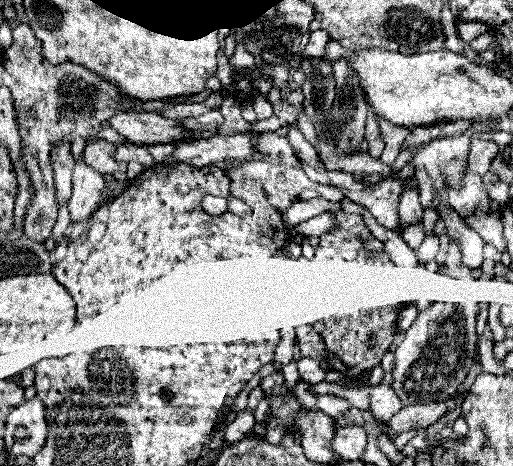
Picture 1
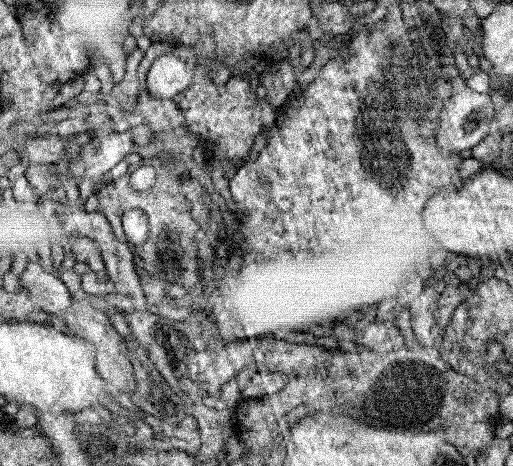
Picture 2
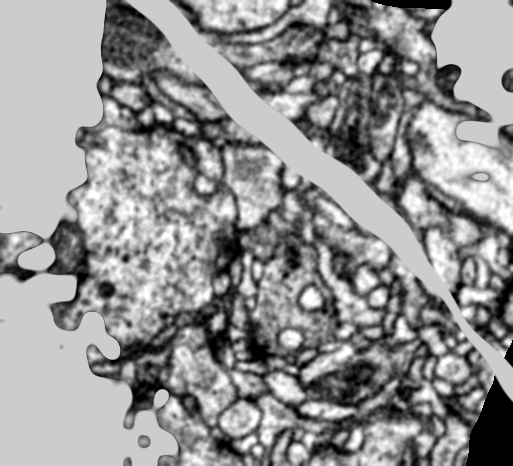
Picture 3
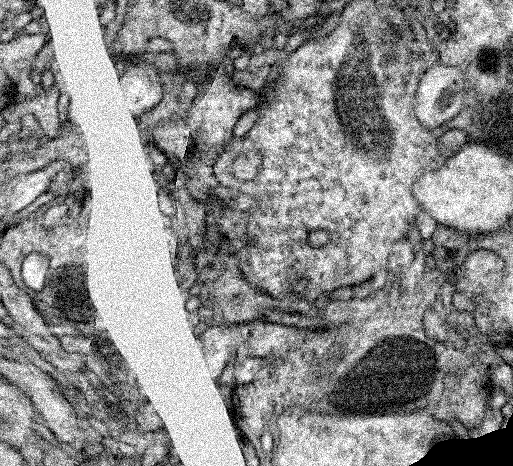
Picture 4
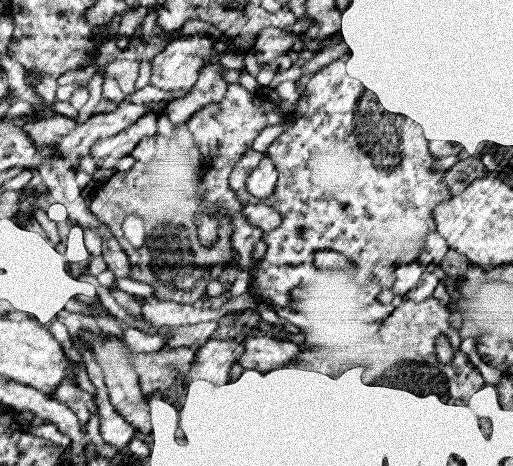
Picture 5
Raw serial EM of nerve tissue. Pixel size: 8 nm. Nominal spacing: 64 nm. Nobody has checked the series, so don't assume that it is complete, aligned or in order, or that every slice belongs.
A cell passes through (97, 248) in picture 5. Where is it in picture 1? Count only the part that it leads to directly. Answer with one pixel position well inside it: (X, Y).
(427, 249)

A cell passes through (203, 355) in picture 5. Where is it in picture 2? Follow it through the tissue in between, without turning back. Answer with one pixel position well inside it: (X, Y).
(230, 361)

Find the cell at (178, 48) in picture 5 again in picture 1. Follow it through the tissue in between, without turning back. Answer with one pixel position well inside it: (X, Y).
(349, 441)

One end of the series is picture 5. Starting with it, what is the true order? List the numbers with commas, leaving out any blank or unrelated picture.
5, 4, 2, 3, 1

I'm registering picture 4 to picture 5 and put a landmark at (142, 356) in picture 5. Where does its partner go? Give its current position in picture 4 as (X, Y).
(75, 392)

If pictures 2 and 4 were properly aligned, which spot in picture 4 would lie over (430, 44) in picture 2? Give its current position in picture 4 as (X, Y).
(401, 20)

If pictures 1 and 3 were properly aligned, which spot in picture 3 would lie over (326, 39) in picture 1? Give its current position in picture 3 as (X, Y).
(380, 61)

